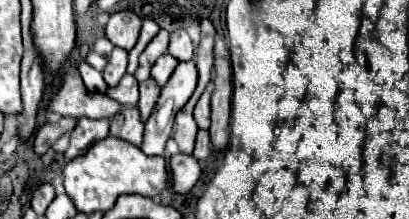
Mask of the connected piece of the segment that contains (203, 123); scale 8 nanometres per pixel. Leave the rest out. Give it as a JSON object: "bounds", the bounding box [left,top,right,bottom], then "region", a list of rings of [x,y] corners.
{"bounds":[193,84,213,130],"region":[[[209,84],[205,88],[205,92],[201,94],[201,98],[199,98],[197,106],[195,106],[195,112],[193,112],[193,118],[195,118],[195,122],[197,122],[197,126],[201,130],[209,130],[209,114],[211,114],[209,98],[211,98],[211,92],[213,92],[213,84]]]}

